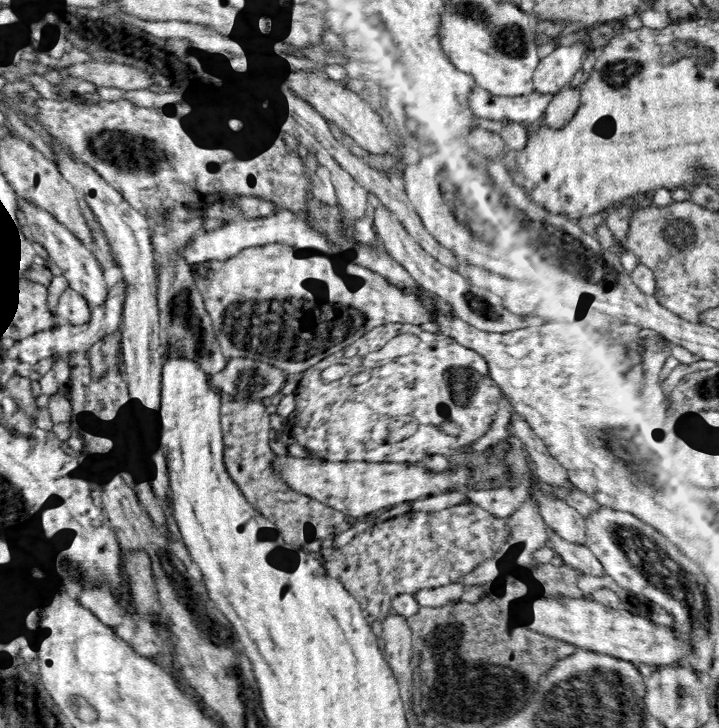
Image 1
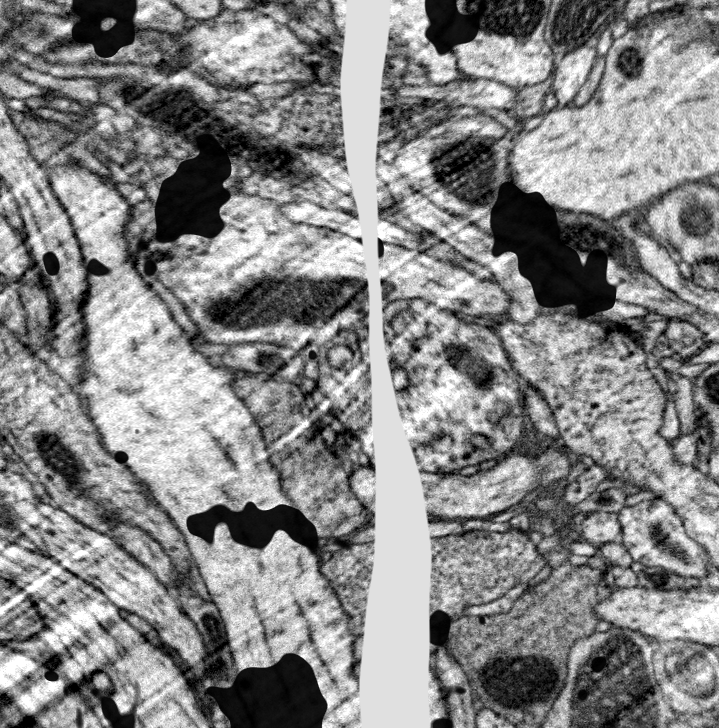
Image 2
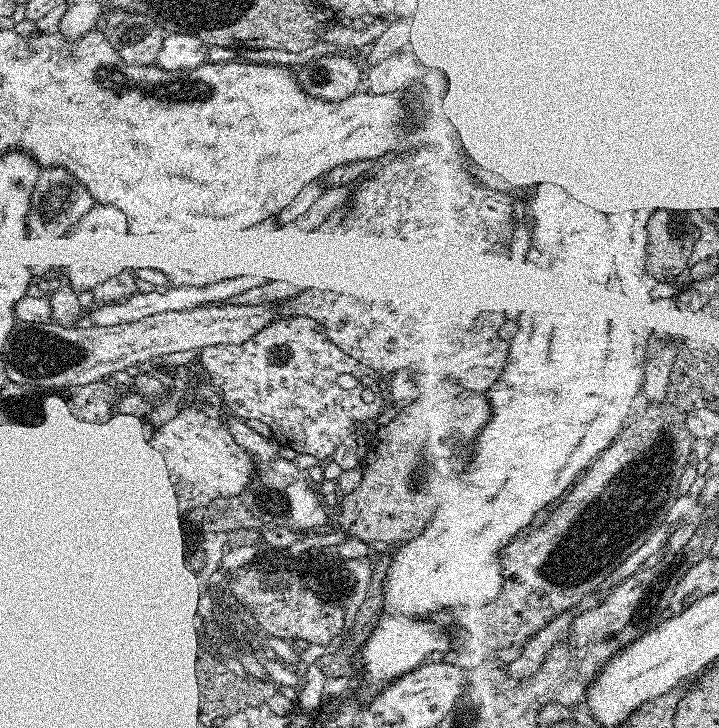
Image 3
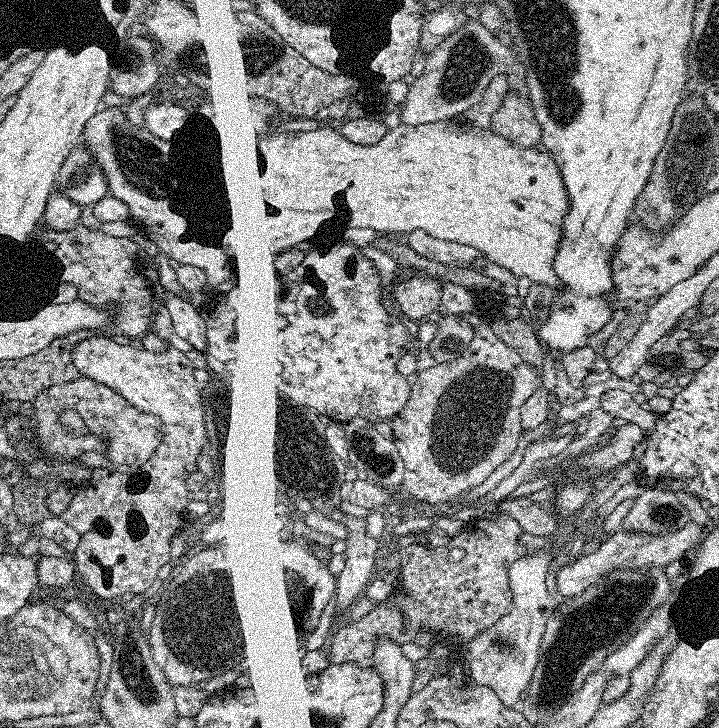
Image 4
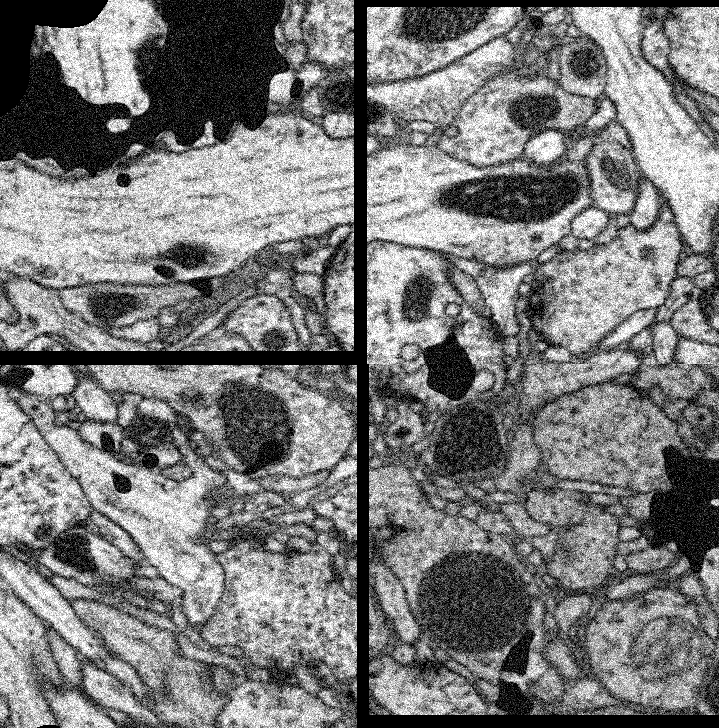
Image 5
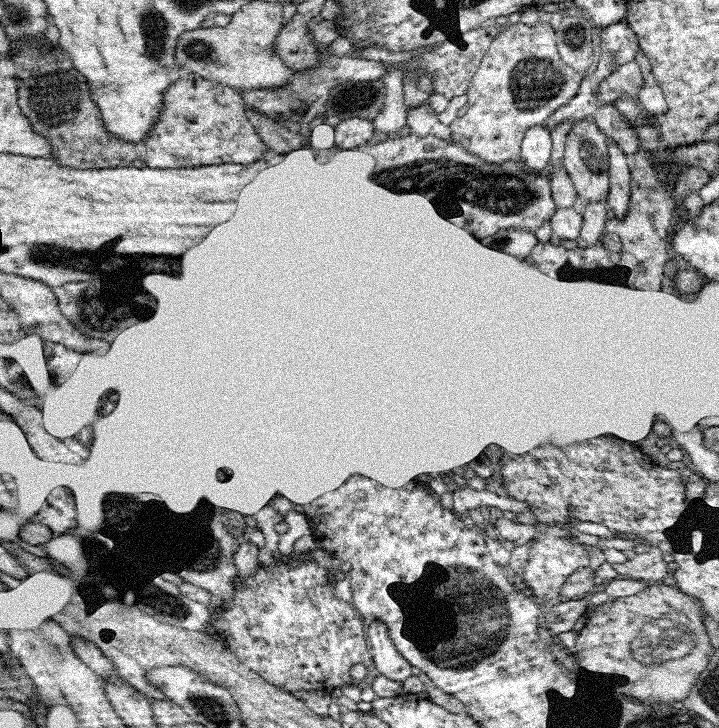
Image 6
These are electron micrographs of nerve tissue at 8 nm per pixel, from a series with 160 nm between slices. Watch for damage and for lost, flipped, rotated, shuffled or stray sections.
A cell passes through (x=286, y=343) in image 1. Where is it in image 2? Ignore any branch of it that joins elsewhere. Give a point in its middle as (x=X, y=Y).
(x=254, y=271)

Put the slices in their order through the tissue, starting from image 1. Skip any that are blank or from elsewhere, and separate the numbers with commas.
1, 2, 3, 4, 5, 6

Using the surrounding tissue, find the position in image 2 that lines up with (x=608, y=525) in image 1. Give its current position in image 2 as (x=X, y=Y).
(x=626, y=510)

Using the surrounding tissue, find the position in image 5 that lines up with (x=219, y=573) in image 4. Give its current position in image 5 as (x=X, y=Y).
(x=475, y=560)

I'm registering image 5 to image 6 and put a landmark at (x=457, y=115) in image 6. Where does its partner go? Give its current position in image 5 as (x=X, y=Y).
(x=446, y=138)

